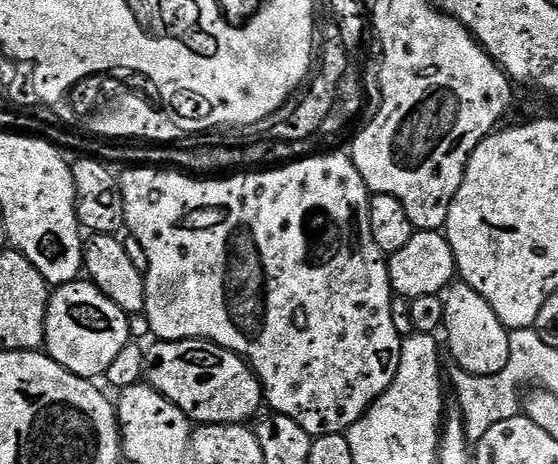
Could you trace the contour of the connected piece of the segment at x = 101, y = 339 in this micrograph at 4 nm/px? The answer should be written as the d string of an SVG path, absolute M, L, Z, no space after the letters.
M91 280L68 282L55 287L48 300L48 315L44 321L47 353L58 364L80 378L96 380L107 375L110 363L126 348L133 337L130 316L114 304Z

